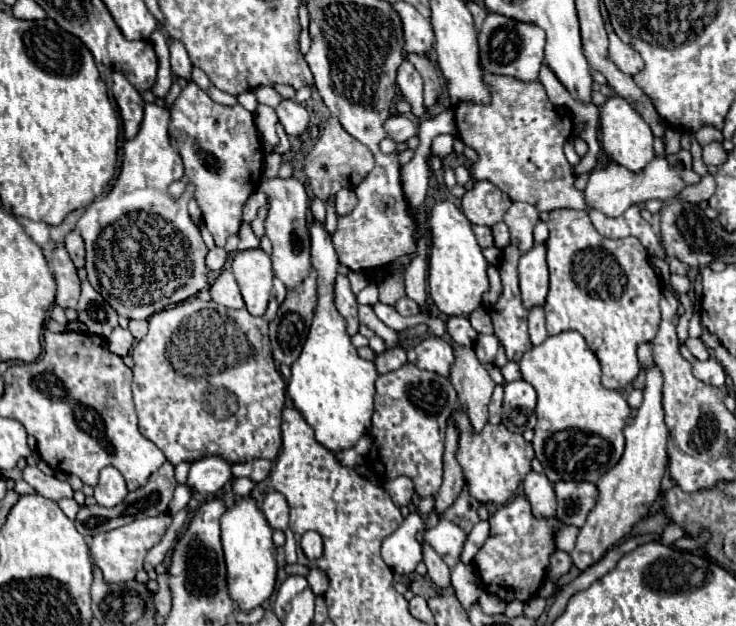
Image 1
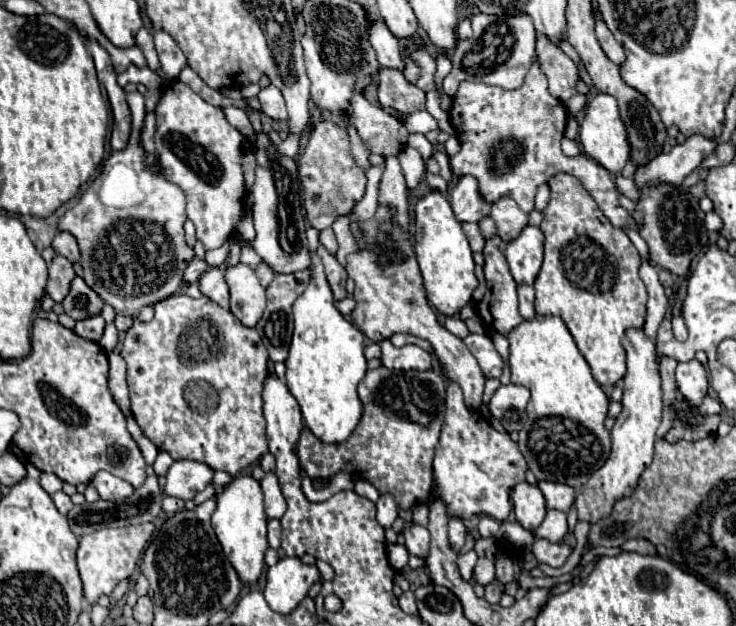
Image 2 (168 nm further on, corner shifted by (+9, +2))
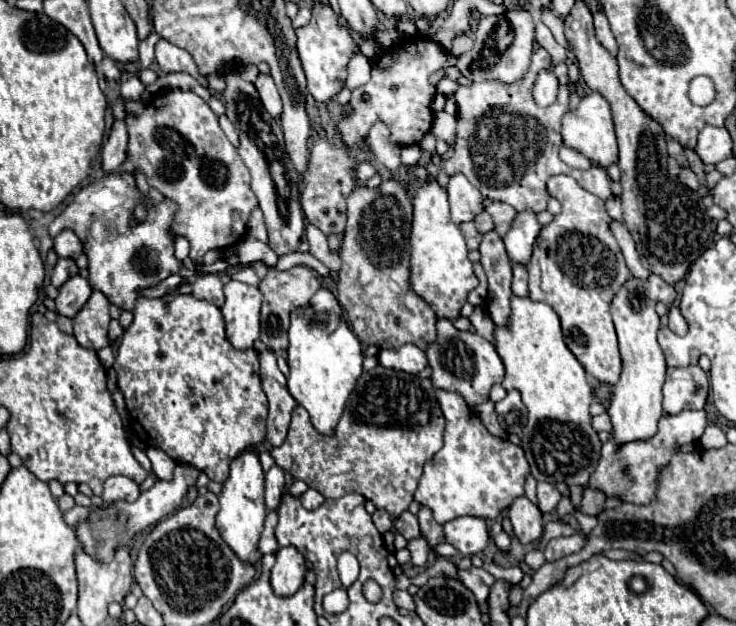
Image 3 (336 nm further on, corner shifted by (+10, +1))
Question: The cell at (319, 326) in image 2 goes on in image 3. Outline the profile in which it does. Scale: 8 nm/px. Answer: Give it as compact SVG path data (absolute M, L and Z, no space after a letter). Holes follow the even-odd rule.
M320 289L308 305L298 307L290 315L290 347L288 347L288 389L312 419L312 425L322 435L334 435L334 429L344 413L346 401L362 373L362 345L348 327L342 307L328 289Z

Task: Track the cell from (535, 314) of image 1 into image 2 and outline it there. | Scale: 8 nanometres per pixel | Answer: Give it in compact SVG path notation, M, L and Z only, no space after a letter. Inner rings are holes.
M519 284L517 292L519 292L519 312L521 312L521 316L525 320L533 318L533 314L535 314L535 310L533 310L533 302L535 302L535 290L533 290L533 286Z

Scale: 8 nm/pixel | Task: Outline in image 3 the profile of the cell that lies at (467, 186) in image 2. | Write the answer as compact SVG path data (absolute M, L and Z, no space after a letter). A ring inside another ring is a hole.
M452 175L446 189L450 199L450 217L454 223L460 225L464 221L474 221L474 217L484 211L480 191L464 175Z

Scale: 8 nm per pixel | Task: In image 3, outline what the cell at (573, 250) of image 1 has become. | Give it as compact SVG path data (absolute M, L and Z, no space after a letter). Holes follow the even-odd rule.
M570 175L550 177L548 193L560 201L562 211L554 215L552 223L542 227L534 243L534 255L526 267L530 275L530 299L548 303L558 313L566 345L586 373L600 383L614 385L620 379L622 361L610 303L632 273L620 255L620 247L610 229L612 219L600 197L582 189Z

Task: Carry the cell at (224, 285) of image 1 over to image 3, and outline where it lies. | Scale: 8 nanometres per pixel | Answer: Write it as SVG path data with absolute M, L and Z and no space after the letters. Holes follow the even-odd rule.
M200 273L196 281L192 283L192 295L204 301L214 303L216 307L224 305L224 291L222 291L222 281L216 273Z

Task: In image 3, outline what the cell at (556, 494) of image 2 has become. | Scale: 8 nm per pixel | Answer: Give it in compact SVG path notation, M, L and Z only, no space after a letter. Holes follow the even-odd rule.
M538 483L538 507L542 513L552 513L560 503L560 491L550 483Z

